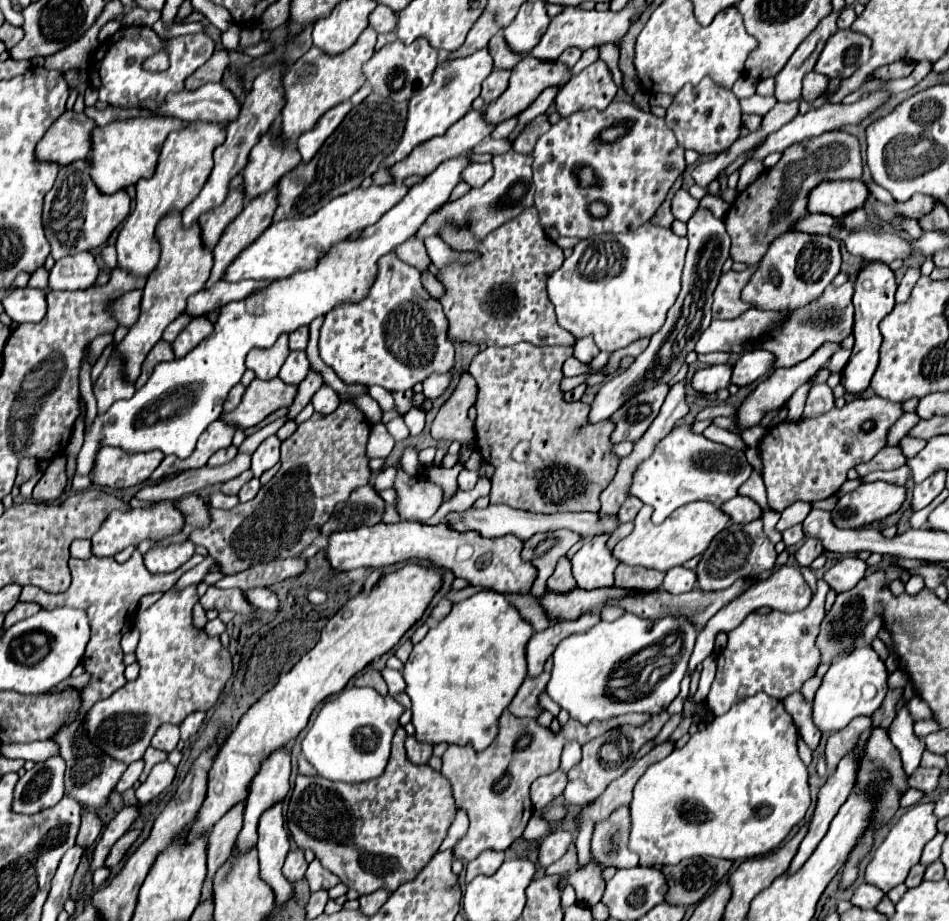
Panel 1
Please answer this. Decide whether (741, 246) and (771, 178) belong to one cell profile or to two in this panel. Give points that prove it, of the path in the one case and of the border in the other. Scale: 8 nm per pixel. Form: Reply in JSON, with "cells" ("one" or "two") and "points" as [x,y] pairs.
{"cells":"one","points":[[755,228]]}

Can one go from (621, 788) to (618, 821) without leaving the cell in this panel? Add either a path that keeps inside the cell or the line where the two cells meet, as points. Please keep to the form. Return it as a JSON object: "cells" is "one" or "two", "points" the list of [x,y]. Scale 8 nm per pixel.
{"cells":"two","points":[[592,857],[591,840],[596,825],[606,822],[614,811],[629,806]]}

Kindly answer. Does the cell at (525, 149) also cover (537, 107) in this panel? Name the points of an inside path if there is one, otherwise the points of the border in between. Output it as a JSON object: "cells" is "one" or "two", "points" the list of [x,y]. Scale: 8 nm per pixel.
{"cells":"two","points":[[513,142],[530,121],[534,121],[538,115],[546,113]]}

